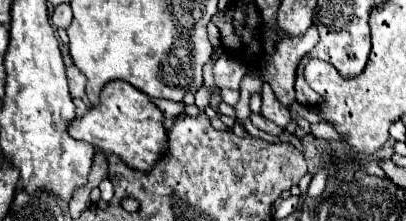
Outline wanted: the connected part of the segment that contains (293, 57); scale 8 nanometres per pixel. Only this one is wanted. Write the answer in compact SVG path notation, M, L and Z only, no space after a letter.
M315 26L301 36L301 40L285 40L281 38L277 52L265 56L261 62L261 76L267 80L283 106L291 106L295 102L295 70L305 54L313 50L319 42L319 32Z

